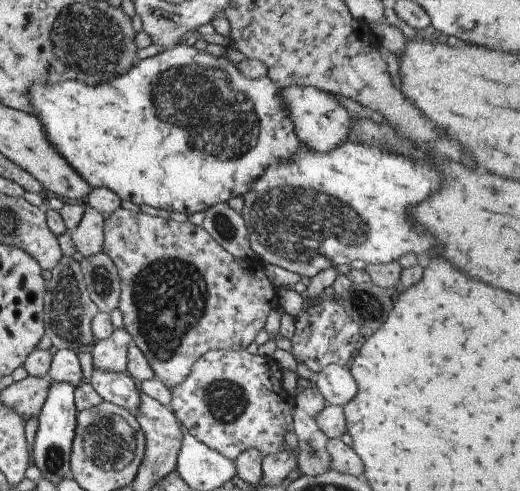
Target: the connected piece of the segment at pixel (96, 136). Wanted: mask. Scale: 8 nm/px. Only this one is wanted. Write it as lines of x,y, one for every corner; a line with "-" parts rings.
190,42
177,44
165,49
153,57
135,61
131,69
128,69
119,77
108,79
106,82
96,86
88,86
77,80
67,80
58,84
30,85
27,99
34,109
34,116
37,116
40,124
44,127
44,136
52,143
52,148
64,157
70,168
92,188
99,186
106,187
117,194
117,197
131,201
135,204
150,205
151,207
165,209
175,213
197,213
205,211
212,205
223,203
231,197
243,197
252,182
258,180
262,173
275,162
289,160
290,157
300,150
311,150
305,147
304,143
295,135
292,119
280,100
280,87
274,84
266,75
255,79
243,77
242,73
224,56
216,57
207,54
204,50
193,48

